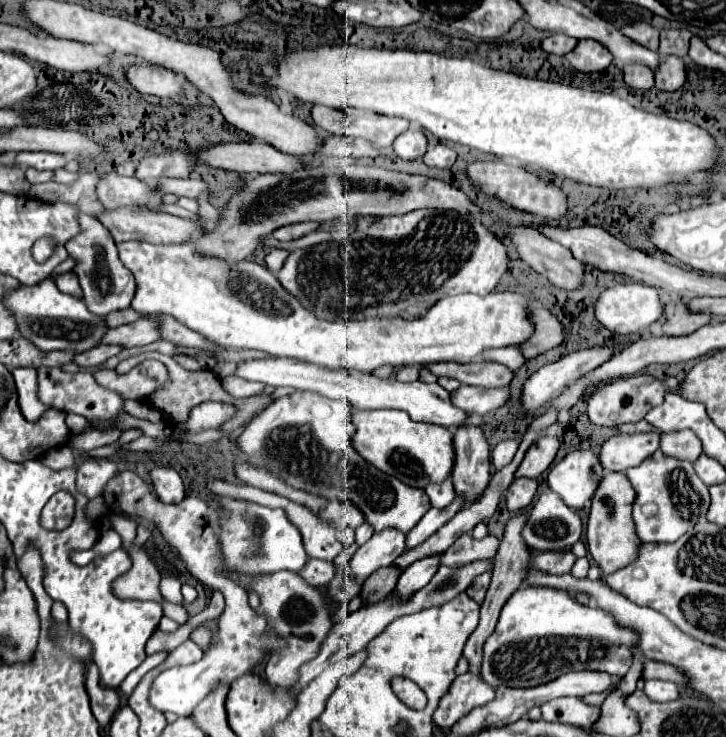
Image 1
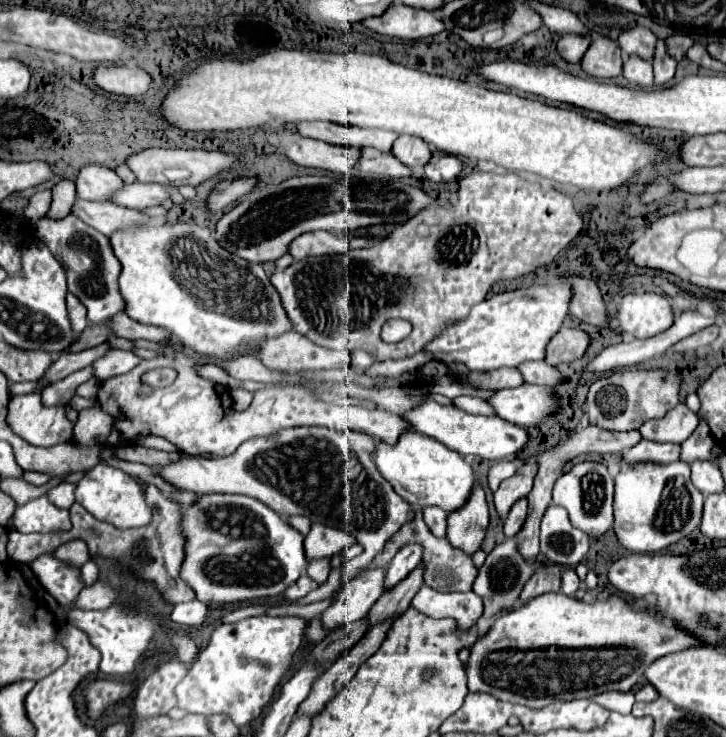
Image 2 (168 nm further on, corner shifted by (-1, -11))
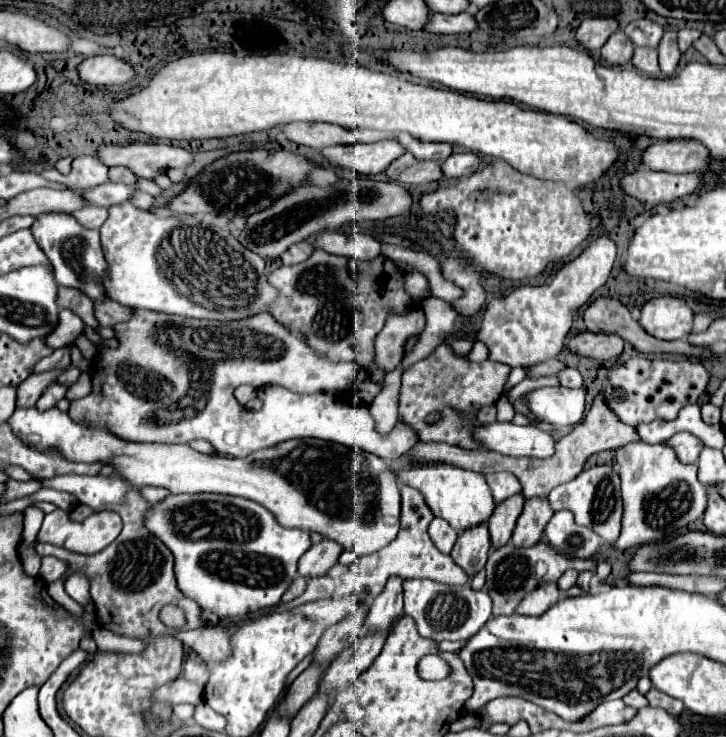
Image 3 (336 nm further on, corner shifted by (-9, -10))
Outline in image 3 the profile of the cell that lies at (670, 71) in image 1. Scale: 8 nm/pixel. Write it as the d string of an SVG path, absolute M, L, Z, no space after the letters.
M667 31L661 39L661 45L659 45L659 65L661 65L661 73L665 77L671 77L679 65L679 59L681 59L681 53L679 53L679 47L677 47L677 33L675 31Z

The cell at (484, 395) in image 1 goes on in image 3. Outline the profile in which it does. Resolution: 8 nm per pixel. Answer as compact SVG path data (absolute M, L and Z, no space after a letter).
M541 387L523 395L527 409L555 427L577 425L585 411L585 391L567 387Z

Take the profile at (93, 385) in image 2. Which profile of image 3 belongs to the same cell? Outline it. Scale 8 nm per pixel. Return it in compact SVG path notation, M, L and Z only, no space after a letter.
M70 365L66 369L65 373L63 373L63 375L58 377L56 382L69 386L77 381L80 374L81 371L78 368L76 368L73 365Z

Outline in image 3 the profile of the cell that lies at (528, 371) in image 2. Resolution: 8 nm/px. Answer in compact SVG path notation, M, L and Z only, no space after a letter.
M573 367L561 369L561 371L557 373L557 379L559 379L559 383L561 383L563 387L581 387L581 385L583 385L583 379L581 379L579 371L573 369Z

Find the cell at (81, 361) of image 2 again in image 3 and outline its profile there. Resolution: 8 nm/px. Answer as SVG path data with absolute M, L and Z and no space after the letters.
M53 369L53 371L29 375L29 379L25 379L25 383L21 383L17 387L17 405L33 407L39 401L39 397L43 395L45 387L55 383L57 377L63 375L63 373L65 373L65 369Z

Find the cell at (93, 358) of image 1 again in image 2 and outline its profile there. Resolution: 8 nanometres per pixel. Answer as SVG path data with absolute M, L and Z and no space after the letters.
M89 366L89 368L83 368L83 370L69 374L67 378L63 378L55 384L49 384L47 388L41 390L41 402L45 406L65 406L65 404L69 404L69 400L75 396L77 386L87 382L91 376L93 376L93 368Z

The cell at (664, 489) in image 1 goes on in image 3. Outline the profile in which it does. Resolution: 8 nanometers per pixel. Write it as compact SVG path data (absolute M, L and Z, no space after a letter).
M639 441L617 449L617 471L623 491L623 521L615 547L621 551L661 541L703 517L707 509L707 489L697 481L697 467L679 463L673 449L665 445Z

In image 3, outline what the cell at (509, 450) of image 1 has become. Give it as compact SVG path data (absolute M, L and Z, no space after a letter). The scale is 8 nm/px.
M501 471L501 473L489 473L487 475L487 483L491 487L491 493L495 497L497 503L505 501L507 497L515 495L521 491L521 485L519 485L519 479L513 477L511 473L507 471Z

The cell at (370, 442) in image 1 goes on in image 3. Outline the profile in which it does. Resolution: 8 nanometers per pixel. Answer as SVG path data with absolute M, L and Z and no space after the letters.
M421 461L409 463L405 469L397 473L397 481L399 485L419 489L421 495L425 497L425 503L433 511L433 515L449 521L451 527L457 531L463 531L487 521L495 509L495 501L485 481L485 475L455 467L451 463L421 463Z

